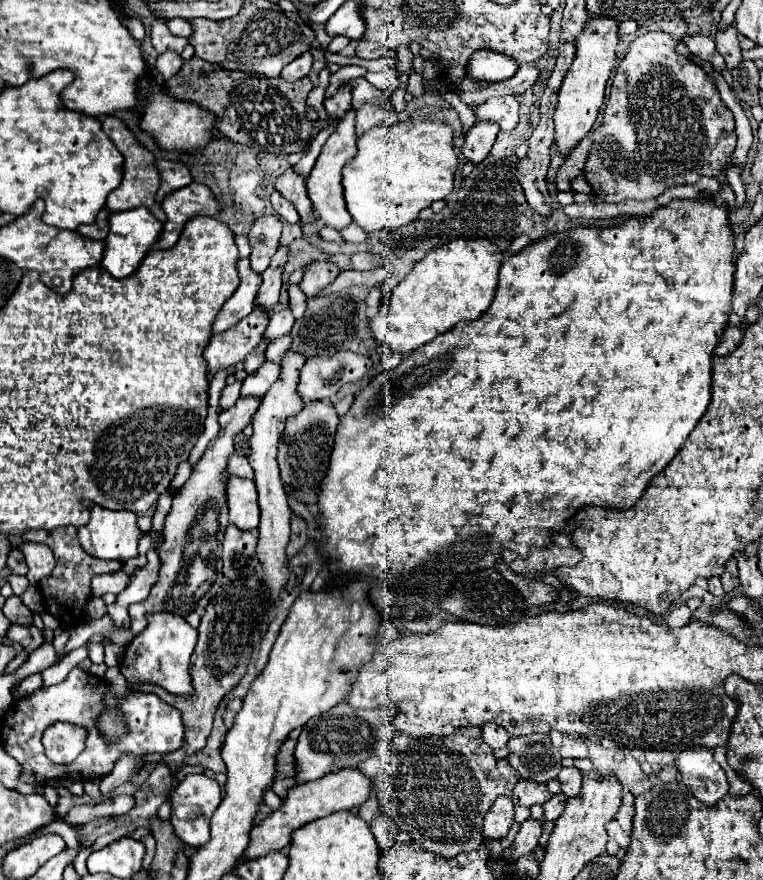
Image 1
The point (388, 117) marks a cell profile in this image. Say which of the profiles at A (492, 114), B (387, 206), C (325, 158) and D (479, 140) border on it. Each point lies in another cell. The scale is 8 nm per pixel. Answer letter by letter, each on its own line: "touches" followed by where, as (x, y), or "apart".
A: apart
B: touches (376, 126)
C: touches (354, 122)
D: apart

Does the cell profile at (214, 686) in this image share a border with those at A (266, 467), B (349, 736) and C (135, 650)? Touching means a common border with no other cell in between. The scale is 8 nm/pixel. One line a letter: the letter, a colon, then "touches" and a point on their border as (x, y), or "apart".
A: touches (266, 588)
B: apart
C: touches (188, 671)

